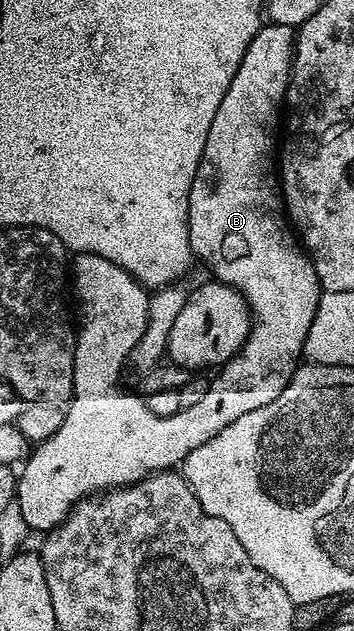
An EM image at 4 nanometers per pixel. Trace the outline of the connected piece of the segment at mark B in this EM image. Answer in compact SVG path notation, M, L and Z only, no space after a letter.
M272 22L262 23L261 29L255 34L255 38L251 38L251 42L247 46L247 54L243 54L243 62L239 62L239 70L235 70L235 78L231 78L231 86L227 86L227 94L223 94L223 102L219 102L219 110L215 110L215 119L211 122L211 130L207 130L207 146L203 146L203 158L199 162L199 170L195 174L195 182L191 182L191 198L189 199L189 241L191 242L191 250L200 263L202 260L217 275L214 277L220 283L231 286L244 296L245 303L249 305L252 320L249 336L245 339L245 344L230 360L220 365L218 372L221 373L215 378L212 377L211 387L207 390L207 394L203 394L202 400L195 402L195 406L181 407L177 413L169 417L161 417L157 413L152 413L148 409L144 395L136 396L133 392L120 392L117 389L117 383L121 380L121 371L124 368L126 370L127 361L130 359L133 347L143 338L145 327L148 326L150 293L145 285L139 283L131 274L127 274L127 270L115 266L115 262L107 262L107 258L99 258L95 254L76 253L71 260L71 284L72 287L73 284L77 287L77 300L81 303L81 324L79 320L79 327L76 329L75 362L73 363L73 395L64 409L63 426L59 426L59 430L55 430L55 434L51 434L51 438L40 441L30 451L24 463L20 465L19 475L17 476L16 499L22 505L66 504L66 506L72 506L78 500L96 496L126 484L138 484L140 480L145 480L157 472L168 472L176 469L185 463L187 454L191 454L191 450L199 450L199 446L203 446L203 442L211 442L211 438L215 438L215 434L219 434L219 430L223 430L223 426L231 426L231 422L235 422L235 418L243 418L243 414L251 414L251 410L265 408L267 402L275 402L275 398L279 398L279 394L283 394L283 390L289 385L289 380L293 377L294 370L302 363L305 343L307 342L307 330L311 330L311 322L315 318L315 310L321 301L323 289L319 278L315 274L315 266L312 260L309 259L304 247L299 243L298 237L287 219L285 202L281 195L281 185L279 183L279 164L275 159L275 145L279 140L279 132L277 136L277 115L280 112L282 115L283 105L285 104L285 91L289 88L289 69L293 63L294 39L295 28L293 26L274 24Z

